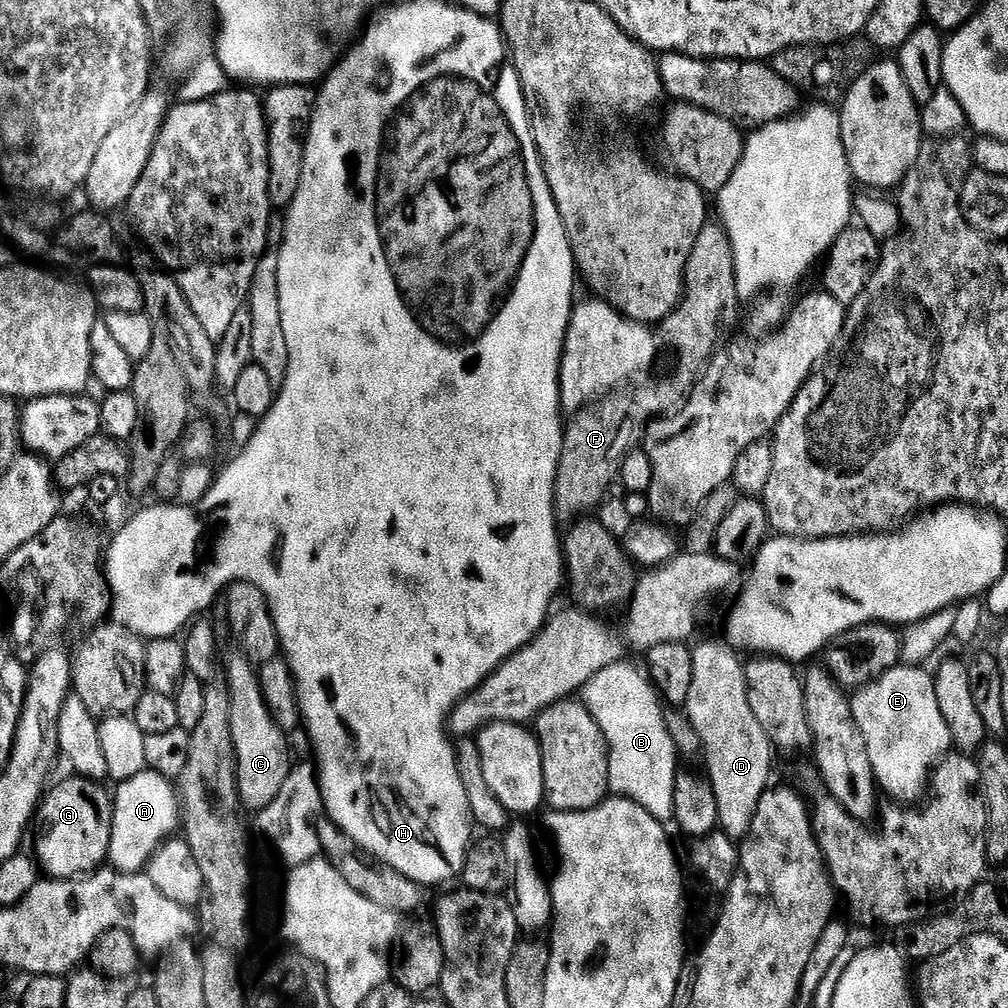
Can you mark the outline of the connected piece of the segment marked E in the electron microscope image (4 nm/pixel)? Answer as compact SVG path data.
M897 666L871 684L865 684L851 697L854 722L862 730L879 791L889 792L896 802L919 801L929 787L932 769L952 748L932 676L924 671L920 666Z

